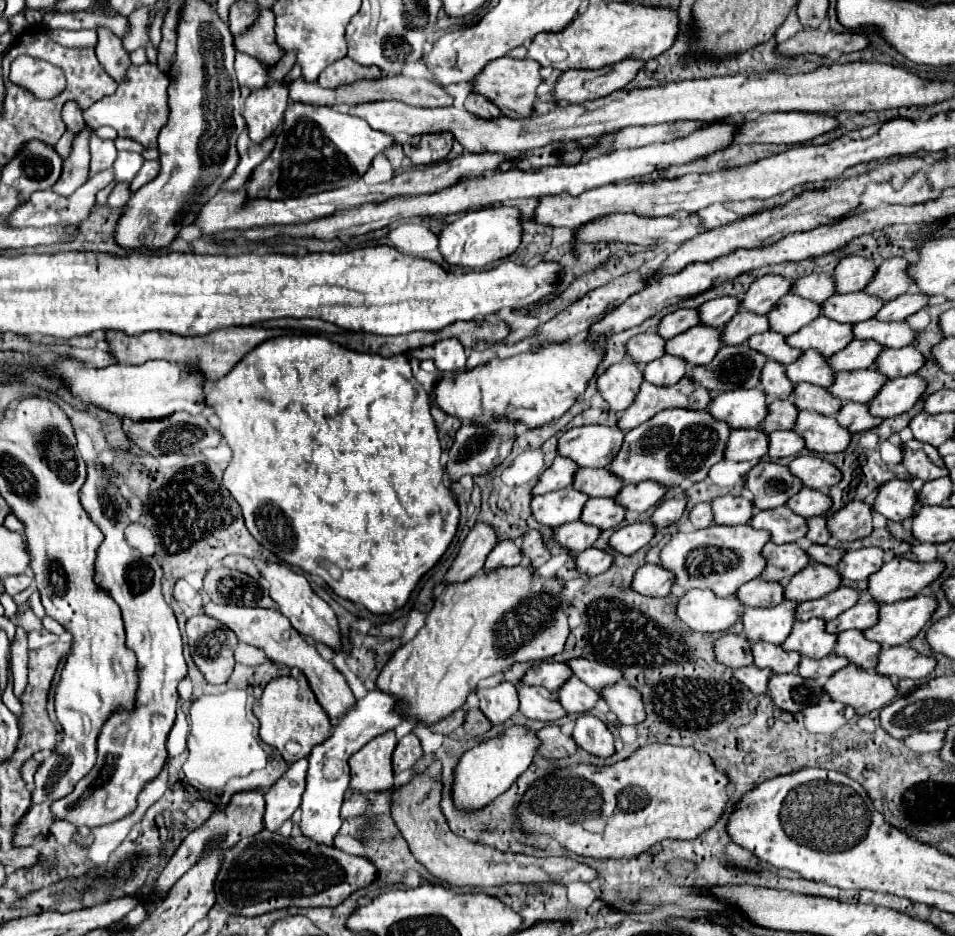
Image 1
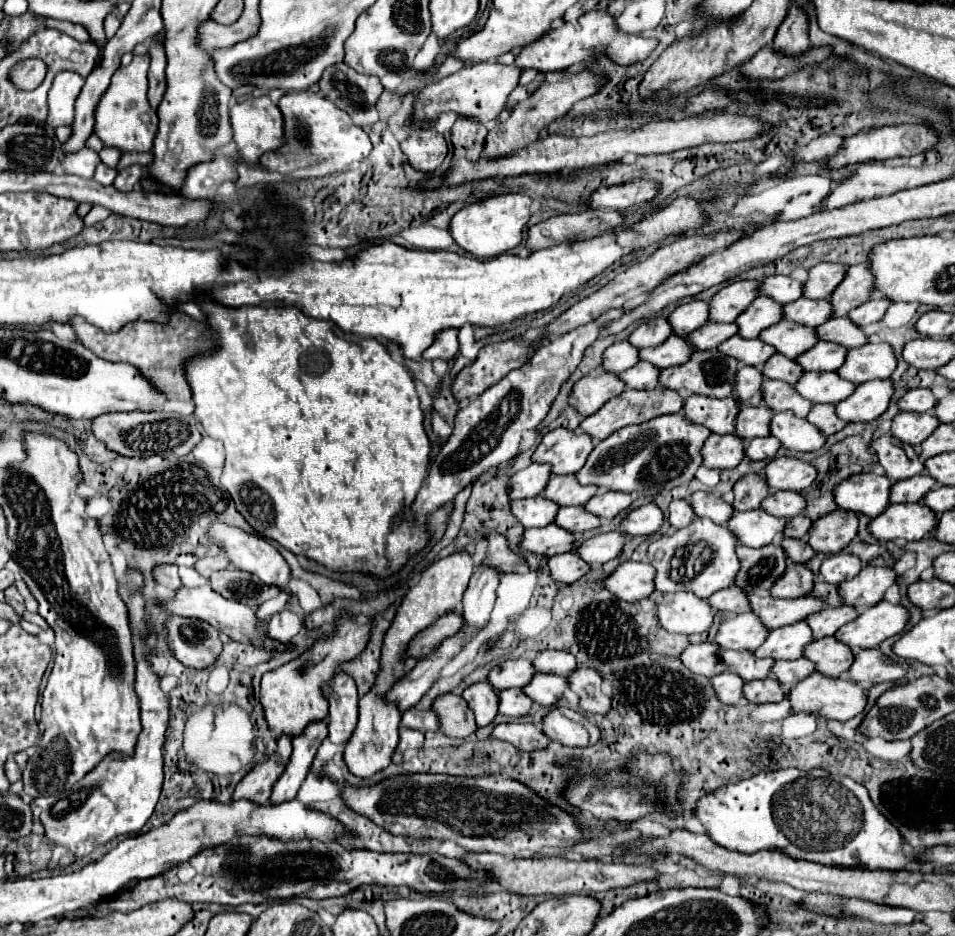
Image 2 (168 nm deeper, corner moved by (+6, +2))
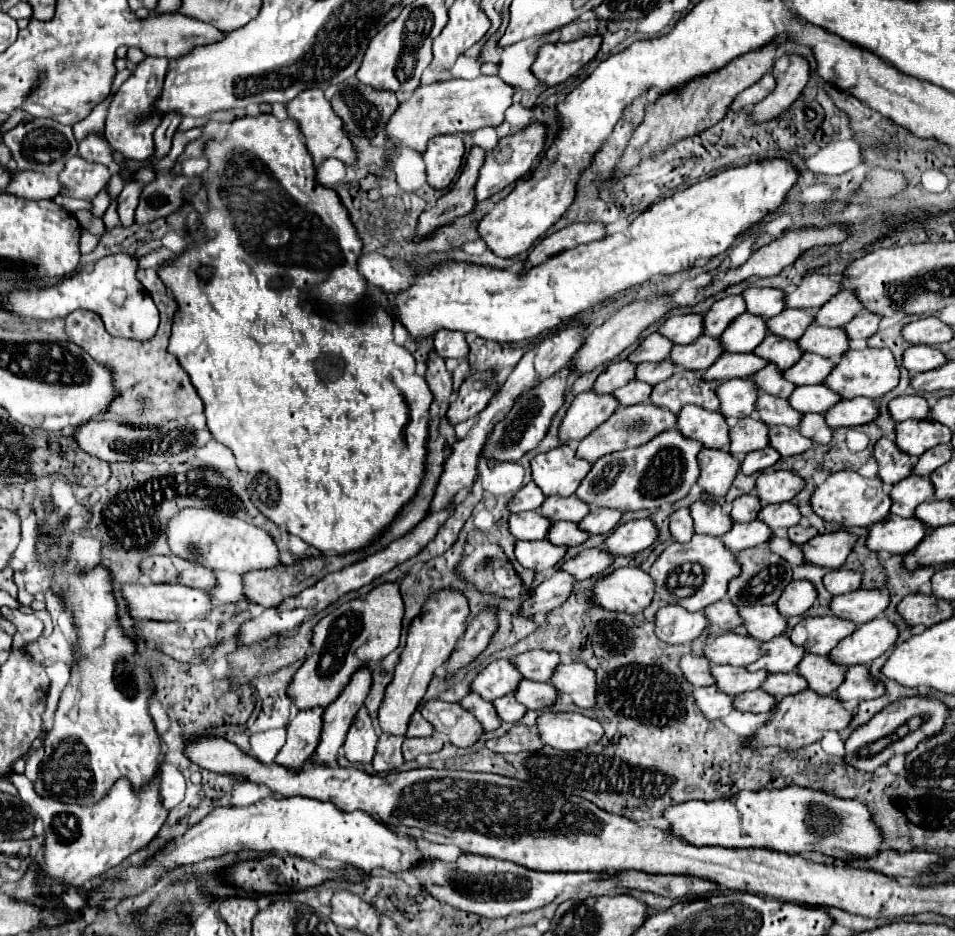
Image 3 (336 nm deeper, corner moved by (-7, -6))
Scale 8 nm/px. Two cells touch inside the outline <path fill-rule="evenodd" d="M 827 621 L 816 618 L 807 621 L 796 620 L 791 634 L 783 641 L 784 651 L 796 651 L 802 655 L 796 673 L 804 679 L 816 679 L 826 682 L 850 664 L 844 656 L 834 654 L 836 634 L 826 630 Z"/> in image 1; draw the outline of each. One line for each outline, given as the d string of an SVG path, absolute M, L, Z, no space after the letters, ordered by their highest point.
M816 618L807 621L796 620L791 634L783 641L784 651L800 652L802 657L819 659L834 653L836 634L826 630L827 621Z
M834 653L819 659L801 657L796 673L799 673L804 679L816 679L820 682L826 682L830 679L830 676L833 676L835 672L848 664L850 664L848 659Z

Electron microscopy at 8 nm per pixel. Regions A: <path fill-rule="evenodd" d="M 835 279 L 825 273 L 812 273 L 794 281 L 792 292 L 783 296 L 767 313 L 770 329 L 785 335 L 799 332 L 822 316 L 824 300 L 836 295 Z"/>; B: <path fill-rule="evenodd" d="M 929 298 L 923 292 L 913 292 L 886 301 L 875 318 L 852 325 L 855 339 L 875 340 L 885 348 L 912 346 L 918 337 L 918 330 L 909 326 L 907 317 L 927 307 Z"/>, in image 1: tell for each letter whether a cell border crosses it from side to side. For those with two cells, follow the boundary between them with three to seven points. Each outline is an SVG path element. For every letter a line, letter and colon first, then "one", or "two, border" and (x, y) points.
A: two, border (792, 290), (795, 294), (822, 304)
B: two, border (875, 319), (890, 320), (905, 321)

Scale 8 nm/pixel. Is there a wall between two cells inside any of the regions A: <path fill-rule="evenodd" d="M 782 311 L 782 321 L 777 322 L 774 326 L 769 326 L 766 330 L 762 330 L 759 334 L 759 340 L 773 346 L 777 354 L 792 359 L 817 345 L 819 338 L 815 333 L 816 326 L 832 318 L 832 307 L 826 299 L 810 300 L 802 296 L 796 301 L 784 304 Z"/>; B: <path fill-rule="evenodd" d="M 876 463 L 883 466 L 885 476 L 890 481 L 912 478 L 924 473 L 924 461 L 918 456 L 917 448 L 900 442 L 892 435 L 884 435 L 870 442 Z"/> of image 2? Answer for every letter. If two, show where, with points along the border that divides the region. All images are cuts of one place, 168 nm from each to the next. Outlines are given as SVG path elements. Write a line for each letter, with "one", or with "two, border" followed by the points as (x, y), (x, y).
A: two, border (783, 319), (799, 323), (814, 328)
B: one

